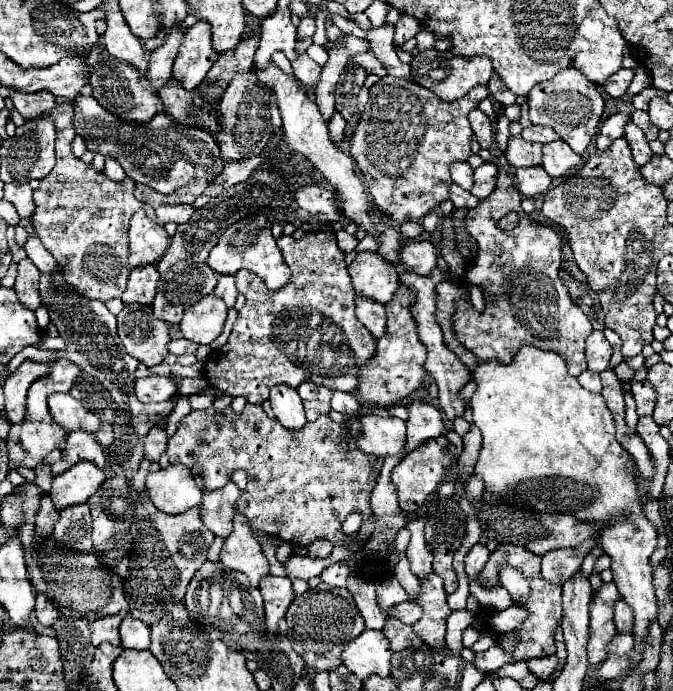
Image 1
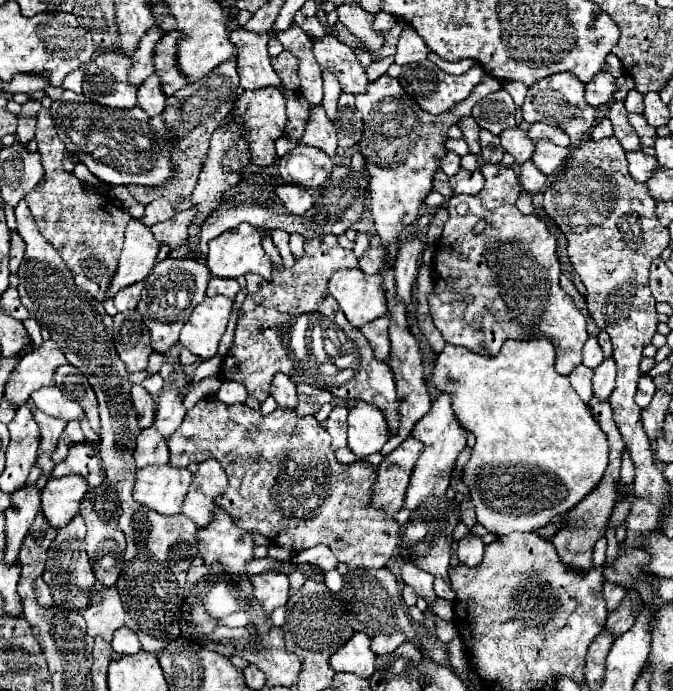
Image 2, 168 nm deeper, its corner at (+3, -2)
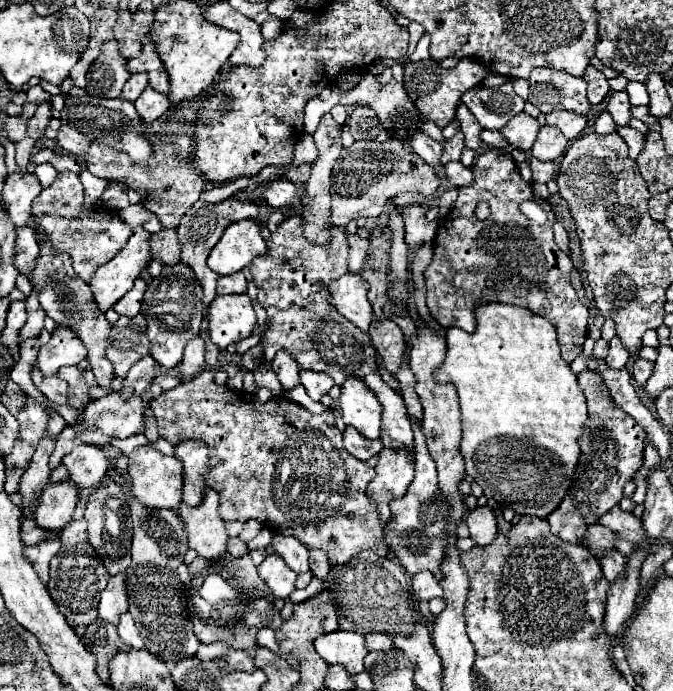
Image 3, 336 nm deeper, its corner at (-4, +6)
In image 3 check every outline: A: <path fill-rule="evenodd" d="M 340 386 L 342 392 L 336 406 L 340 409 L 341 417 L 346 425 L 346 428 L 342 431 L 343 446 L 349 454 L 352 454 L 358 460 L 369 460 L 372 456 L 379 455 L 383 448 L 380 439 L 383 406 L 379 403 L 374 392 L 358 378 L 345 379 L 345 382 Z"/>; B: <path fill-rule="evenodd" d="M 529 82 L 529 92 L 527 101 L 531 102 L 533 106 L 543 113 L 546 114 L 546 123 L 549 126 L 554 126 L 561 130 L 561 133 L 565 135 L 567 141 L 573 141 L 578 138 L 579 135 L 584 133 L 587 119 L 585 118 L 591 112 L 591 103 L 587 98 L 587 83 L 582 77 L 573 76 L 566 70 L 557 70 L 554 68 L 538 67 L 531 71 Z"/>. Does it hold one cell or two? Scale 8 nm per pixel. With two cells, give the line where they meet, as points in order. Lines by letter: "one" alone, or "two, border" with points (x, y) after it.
A: two, border (346, 426), (351, 425), (368, 439), (379, 439)
B: two, border (546, 114), (554, 109), (567, 109), (584, 117)

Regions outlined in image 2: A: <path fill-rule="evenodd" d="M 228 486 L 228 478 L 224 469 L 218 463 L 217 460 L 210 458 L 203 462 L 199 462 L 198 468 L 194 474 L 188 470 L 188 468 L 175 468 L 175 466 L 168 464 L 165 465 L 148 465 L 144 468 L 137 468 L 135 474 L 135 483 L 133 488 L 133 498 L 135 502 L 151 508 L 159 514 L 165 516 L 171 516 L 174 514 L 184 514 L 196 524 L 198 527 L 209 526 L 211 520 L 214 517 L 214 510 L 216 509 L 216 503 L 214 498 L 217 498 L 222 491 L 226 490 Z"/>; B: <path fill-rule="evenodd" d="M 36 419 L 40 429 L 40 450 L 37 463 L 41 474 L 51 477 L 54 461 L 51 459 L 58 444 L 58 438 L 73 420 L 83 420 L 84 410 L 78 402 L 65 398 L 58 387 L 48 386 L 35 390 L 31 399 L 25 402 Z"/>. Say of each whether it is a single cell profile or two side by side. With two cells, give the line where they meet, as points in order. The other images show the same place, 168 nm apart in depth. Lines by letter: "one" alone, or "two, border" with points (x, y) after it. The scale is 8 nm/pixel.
A: two, border (193, 474), (189, 487), (183, 497), (181, 512)
B: two, border (31, 399), (43, 412), (57, 417), (66, 423)

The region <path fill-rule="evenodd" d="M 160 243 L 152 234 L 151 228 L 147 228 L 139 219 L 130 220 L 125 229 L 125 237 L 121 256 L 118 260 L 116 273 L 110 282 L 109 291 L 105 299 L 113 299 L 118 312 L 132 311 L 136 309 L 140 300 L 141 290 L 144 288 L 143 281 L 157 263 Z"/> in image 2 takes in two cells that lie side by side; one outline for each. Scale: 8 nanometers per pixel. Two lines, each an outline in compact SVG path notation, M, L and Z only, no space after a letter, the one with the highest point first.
M139 219L130 220L125 229L125 237L116 273L110 282L105 299L114 299L118 291L138 282L143 282L157 263L160 243Z
M138 282L127 288L122 288L114 296L113 302L118 312L132 311L136 309L138 300L140 300L141 290L144 288L143 282Z

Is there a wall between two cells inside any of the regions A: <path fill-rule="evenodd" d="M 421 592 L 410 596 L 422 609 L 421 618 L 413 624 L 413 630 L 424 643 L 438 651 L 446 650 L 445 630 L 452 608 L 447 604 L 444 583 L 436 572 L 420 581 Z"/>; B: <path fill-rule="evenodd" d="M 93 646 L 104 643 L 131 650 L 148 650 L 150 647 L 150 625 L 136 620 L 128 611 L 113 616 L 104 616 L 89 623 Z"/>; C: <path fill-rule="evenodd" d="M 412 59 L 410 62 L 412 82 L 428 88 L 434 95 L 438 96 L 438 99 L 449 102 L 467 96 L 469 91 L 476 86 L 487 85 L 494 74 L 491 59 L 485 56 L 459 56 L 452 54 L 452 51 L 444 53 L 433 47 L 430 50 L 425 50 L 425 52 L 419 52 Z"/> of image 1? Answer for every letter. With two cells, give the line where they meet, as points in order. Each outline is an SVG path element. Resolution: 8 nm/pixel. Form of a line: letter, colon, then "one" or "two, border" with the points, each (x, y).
A: one
B: two, border (127, 612), (118, 626), (122, 646)
C: one

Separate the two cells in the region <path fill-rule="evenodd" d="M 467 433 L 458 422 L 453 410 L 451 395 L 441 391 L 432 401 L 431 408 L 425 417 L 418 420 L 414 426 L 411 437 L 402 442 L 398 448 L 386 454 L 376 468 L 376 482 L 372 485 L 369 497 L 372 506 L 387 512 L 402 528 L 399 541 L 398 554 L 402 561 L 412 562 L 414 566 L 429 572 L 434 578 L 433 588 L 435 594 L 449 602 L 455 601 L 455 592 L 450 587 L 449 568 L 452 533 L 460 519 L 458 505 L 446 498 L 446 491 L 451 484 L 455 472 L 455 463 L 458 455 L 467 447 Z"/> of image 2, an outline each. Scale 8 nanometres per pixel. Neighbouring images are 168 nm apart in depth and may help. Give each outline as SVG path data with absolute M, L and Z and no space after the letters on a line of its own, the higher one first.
M441 391L432 401L429 413L418 420L411 433L411 438L422 442L424 448L414 466L409 489L406 490L405 508L411 514L408 525L402 528L397 552L402 561L412 562L420 570L429 572L434 578L435 594L449 602L455 601L455 592L449 582L450 546L453 543L453 530L460 519L460 511L454 501L446 498L446 491L454 476L456 459L467 447L466 435L452 410L451 395Z
M408 437L398 448L386 454L376 468L376 482L372 485L371 492L369 492L372 506L390 514L391 518L394 518L401 528L405 528L410 520L411 513L405 508L406 490L409 489L410 477L423 448L422 442Z

